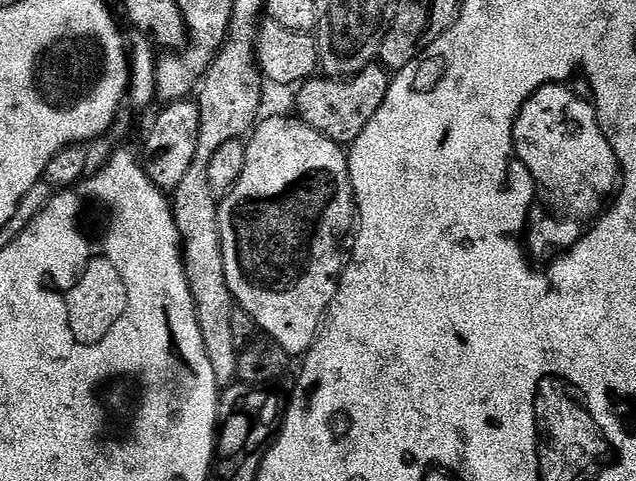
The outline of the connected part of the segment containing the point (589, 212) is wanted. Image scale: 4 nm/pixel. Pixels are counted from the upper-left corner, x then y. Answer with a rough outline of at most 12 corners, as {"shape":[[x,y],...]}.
{"shape":[[590,70],[514,121],[535,259],[572,249],[620,189]]}

